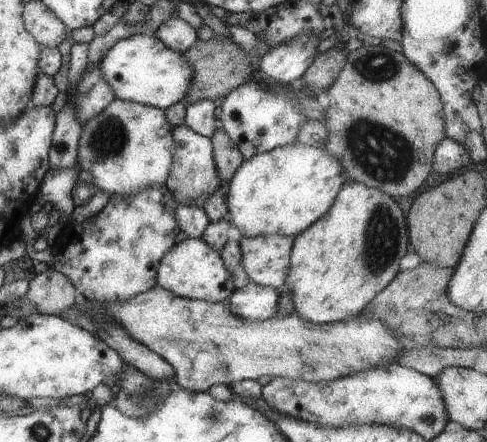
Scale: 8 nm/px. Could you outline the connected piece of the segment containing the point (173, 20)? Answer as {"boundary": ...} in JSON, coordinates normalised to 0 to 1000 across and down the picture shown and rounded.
{"boundary":[[[355,36],[316,75],[343,109],[378,122],[407,93],[402,68],[376,43]]]}

